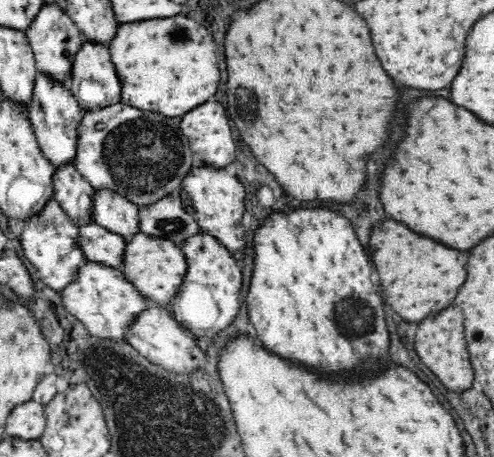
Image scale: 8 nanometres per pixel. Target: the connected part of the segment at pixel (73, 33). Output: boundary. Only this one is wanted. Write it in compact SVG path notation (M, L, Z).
M44 1L38 8L34 18L30 20L25 33L34 51L35 63L42 72L52 72L58 80L68 81L70 76L70 58L82 44L83 34L77 24L70 18L69 13L58 4Z

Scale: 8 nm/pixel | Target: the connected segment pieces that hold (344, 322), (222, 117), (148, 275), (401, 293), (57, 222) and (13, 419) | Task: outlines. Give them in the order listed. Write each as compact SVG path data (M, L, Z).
M290 208L290 210L276 210L268 214L260 224L256 224L251 237L251 275L247 294L247 311L250 322L255 326L257 337L267 348L274 352L286 352L285 356L292 356L298 360L310 360L310 364L326 364L326 368L350 368L350 364L358 364L362 356L387 356L389 338L384 322L384 302L372 282L372 264L366 256L366 248L354 234L352 222L336 210L330 208Z
M206 102L184 114L180 128L193 150L194 165L225 168L236 160L230 122L218 102Z
M140 231L127 240L122 250L122 266L126 280L136 287L140 295L149 303L164 306L174 298L187 270L186 259L179 245Z
M380 220L370 230L368 250L382 280L386 302L408 322L420 322L428 314L452 304L466 277L466 252L424 238L398 220Z
M51 198L24 220L23 232L19 236L19 249L38 271L39 278L50 288L59 291L75 274L84 254L78 244L77 224L58 201Z
M26 402L8 416L6 434L22 440L39 440L47 426L45 406L38 402Z

